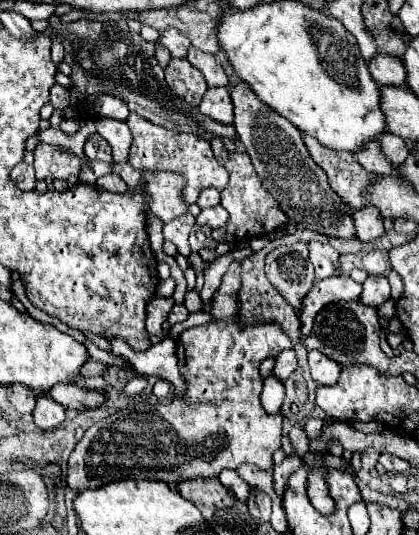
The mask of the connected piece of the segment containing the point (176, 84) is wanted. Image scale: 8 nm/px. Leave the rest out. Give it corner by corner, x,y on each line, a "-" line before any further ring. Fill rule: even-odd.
172,58
164,68
168,86
184,98
190,106
198,106
208,84
198,68
194,68
186,58

